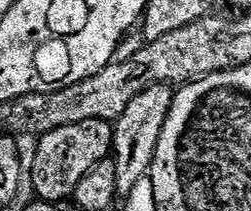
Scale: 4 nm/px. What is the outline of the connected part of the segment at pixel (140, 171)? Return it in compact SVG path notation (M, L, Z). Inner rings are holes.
M170 84L151 85L145 91L141 91L141 95L137 95L137 99L133 99L133 103L129 103L129 107L125 107L118 121L114 122L113 164L115 166L115 187L120 194L130 193L137 179L150 174L159 136L163 130L167 113L171 109L172 96L173 89Z

